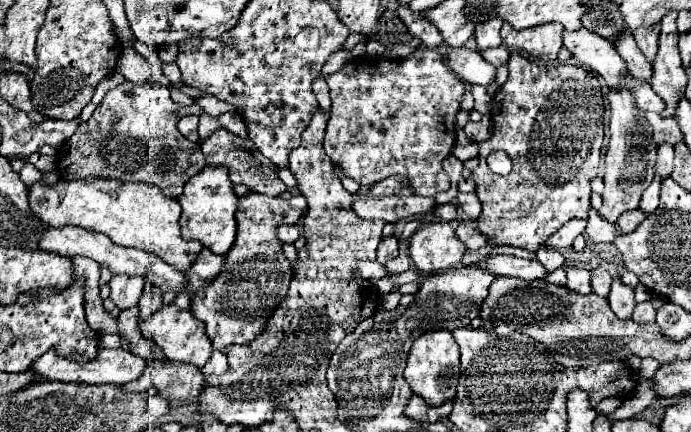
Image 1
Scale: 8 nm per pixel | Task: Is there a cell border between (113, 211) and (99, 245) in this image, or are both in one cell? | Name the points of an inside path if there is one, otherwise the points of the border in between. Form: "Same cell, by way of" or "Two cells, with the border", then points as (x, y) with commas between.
Two cells, with the border (48, 227), (60, 228), (70, 226), (103, 233), (116, 245), (136, 248), (158, 255), (159, 258), (162, 258), (175, 270)

